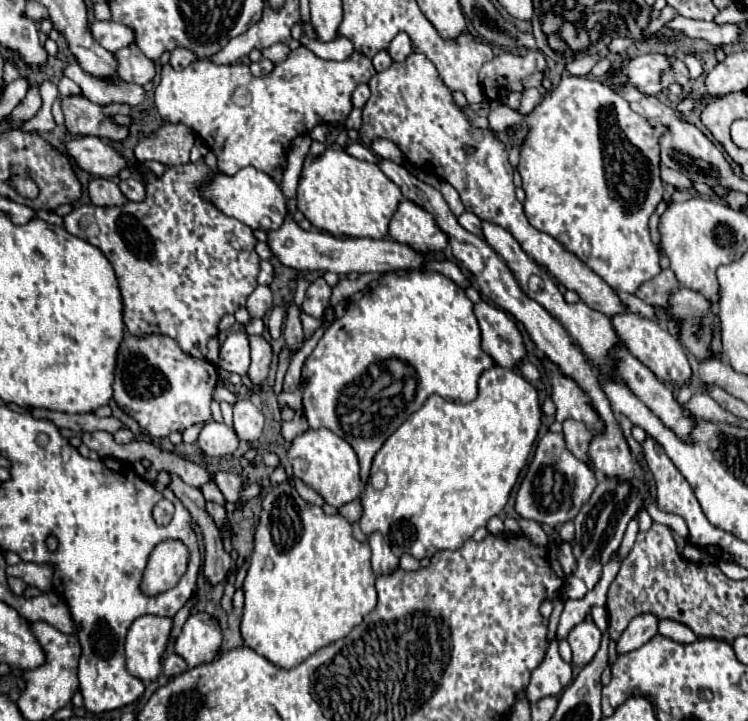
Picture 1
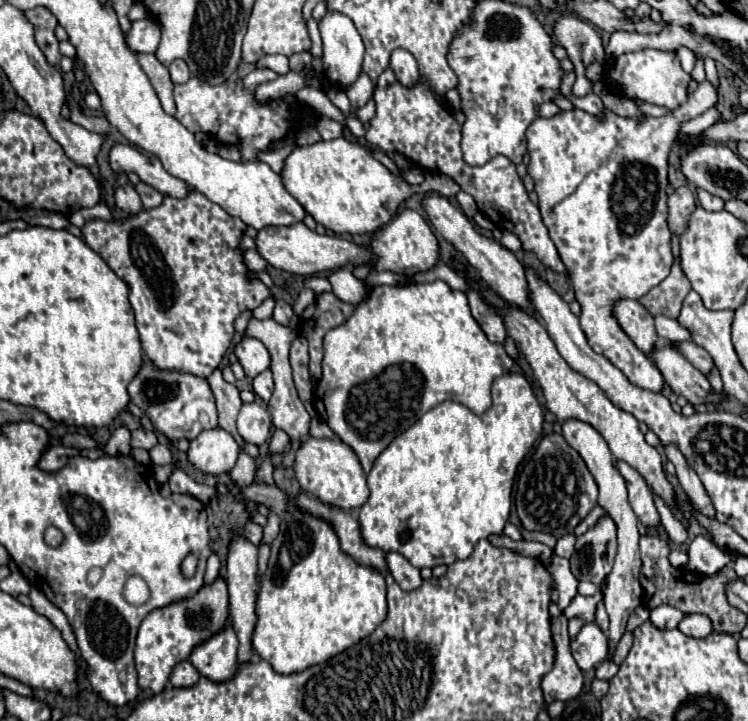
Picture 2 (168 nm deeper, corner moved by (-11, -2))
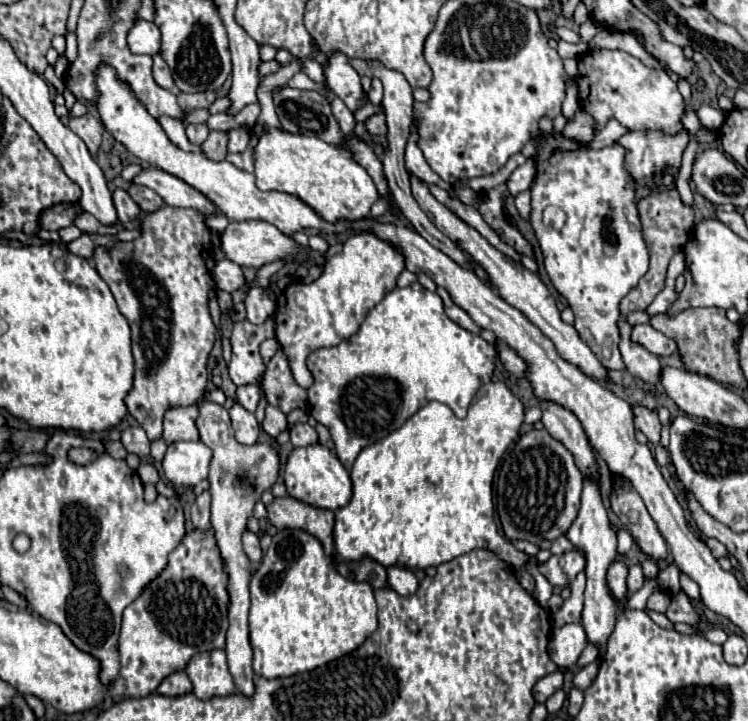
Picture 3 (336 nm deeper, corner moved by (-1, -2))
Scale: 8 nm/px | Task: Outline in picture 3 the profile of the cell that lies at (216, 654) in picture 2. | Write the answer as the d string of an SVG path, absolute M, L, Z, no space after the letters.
M224 650L196 654L188 662L186 674L194 684L194 694L202 700L208 700L212 696L228 696L236 690L234 680L226 666Z

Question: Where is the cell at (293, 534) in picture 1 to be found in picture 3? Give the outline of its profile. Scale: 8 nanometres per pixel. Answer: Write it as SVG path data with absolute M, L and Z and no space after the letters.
M280 530L264 554L260 568L250 580L250 644L254 650L254 672L264 678L282 678L314 670L356 650L378 626L374 588L366 582L344 578L326 558L318 538L306 530Z

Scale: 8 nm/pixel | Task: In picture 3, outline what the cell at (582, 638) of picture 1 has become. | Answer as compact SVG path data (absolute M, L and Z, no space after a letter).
M566 624L566 626L554 628L548 644L548 652L550 652L550 658L560 668L570 668L582 656L586 644L588 640L582 624Z

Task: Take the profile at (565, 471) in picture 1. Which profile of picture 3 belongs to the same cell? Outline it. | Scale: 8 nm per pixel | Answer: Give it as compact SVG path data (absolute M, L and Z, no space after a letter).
M546 430L524 434L514 444L514 450L510 448L504 454L496 484L496 508L506 538L538 544L538 538L554 540L566 534L578 516L582 484L584 476L562 442L554 440Z

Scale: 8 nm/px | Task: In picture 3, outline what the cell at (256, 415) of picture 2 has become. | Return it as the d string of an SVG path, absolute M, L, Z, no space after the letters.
M234 404L230 408L230 418L232 418L232 428L236 434L236 440L240 444L256 444L260 426L258 426L254 414L246 412L246 408L242 408L240 404Z

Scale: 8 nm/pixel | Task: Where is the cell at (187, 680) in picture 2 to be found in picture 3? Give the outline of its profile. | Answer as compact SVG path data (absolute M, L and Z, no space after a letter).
M178 670L166 676L166 680L162 680L162 684L158 686L158 694L164 694L164 696L180 696L190 690L192 690L192 682L184 670Z

